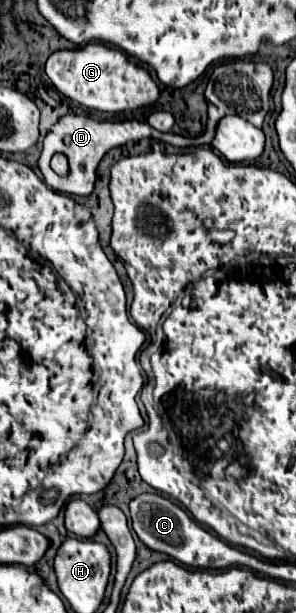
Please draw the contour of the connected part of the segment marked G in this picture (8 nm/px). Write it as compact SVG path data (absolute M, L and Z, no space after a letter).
M88 43L84 47L58 49L50 53L46 61L46 75L62 95L90 109L108 113L134 111L138 107L156 103L160 97L160 89L150 77L148 69L130 61L124 51L102 43Z

